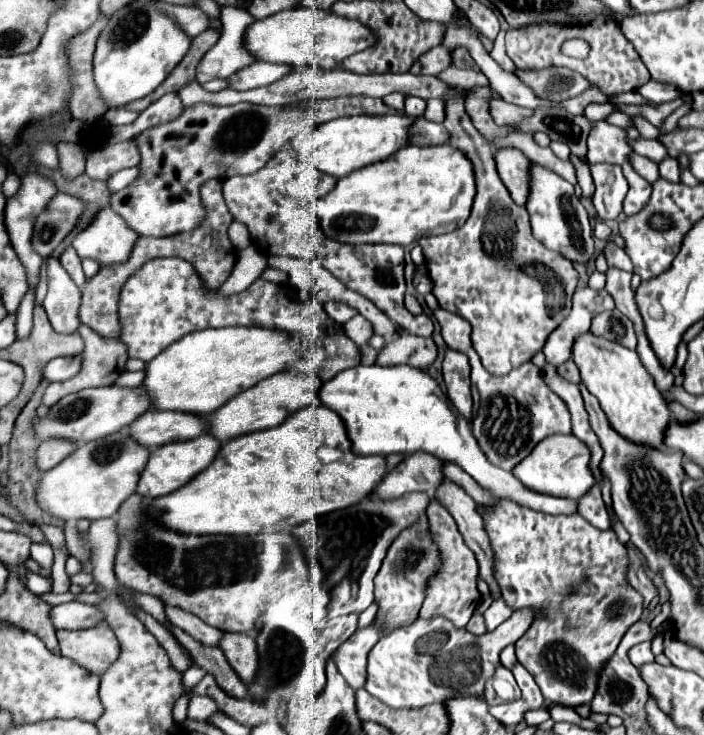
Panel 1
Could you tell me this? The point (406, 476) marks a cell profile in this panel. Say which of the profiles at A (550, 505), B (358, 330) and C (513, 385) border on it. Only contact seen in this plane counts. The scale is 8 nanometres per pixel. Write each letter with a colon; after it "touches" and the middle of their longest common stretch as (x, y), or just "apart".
A: touches (427, 452)
B: apart
C: apart

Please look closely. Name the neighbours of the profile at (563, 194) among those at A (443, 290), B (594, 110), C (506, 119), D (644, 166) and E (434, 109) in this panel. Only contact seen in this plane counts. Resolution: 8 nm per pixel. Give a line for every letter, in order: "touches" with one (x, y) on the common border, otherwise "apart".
A: touches (540, 241)
B: apart
C: apart
D: apart
E: apart

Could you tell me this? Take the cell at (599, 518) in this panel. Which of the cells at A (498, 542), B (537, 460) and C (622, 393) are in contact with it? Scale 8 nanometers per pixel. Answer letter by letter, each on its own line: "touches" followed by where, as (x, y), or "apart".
A: touches (591, 523)
B: touches (586, 492)
C: apart

